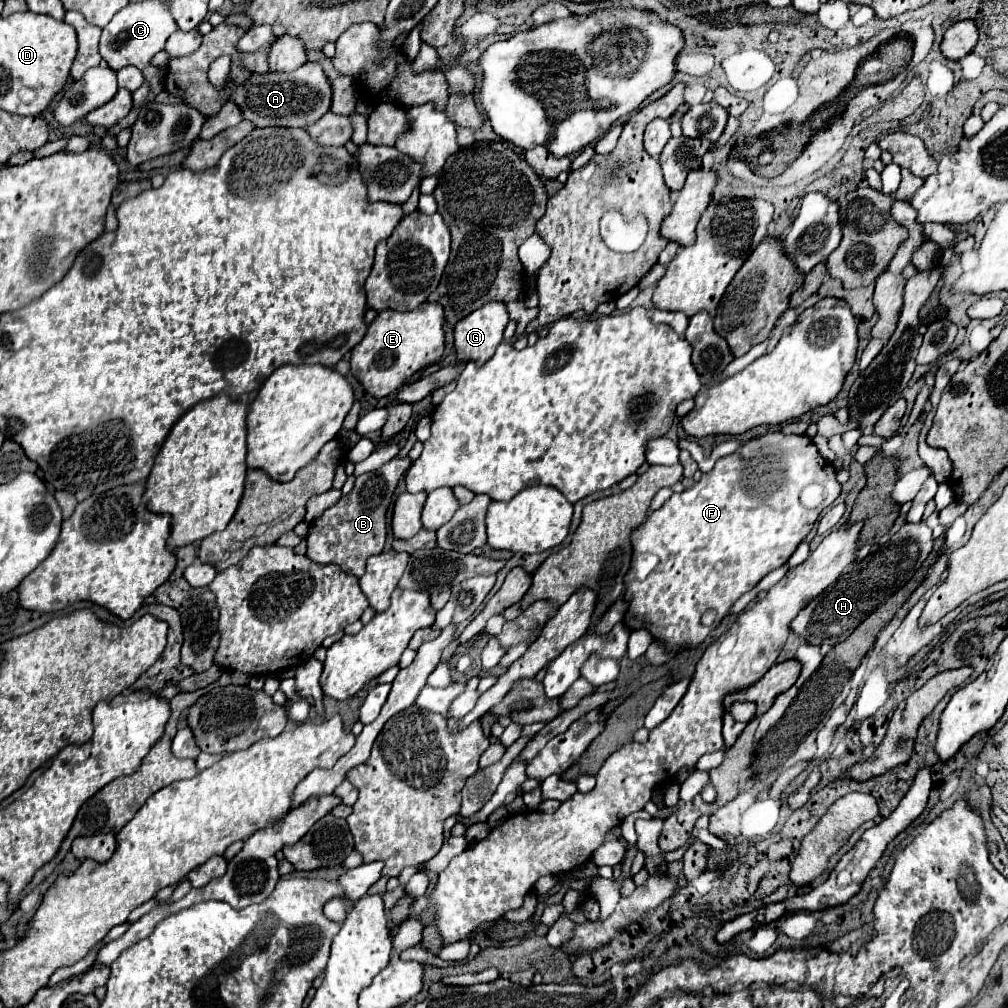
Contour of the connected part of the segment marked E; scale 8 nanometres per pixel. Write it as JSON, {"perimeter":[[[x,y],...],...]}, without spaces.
{"perimeter":[[[425,301],[413,311],[379,311],[367,327],[365,337],[351,351],[351,373],[363,383],[365,391],[377,399],[403,387],[413,373],[437,361],[445,351],[443,307]]]}

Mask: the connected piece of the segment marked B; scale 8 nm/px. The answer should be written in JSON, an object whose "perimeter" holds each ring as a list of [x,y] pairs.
{"perimeter":[[[395,457],[385,463],[381,469],[365,473],[355,479],[355,487],[349,495],[343,495],[335,507],[329,507],[319,519],[309,527],[307,535],[307,557],[315,563],[335,563],[343,567],[345,573],[361,577],[365,571],[365,561],[371,555],[379,555],[385,547],[385,515],[393,499],[393,491],[411,467],[409,457]]]}

